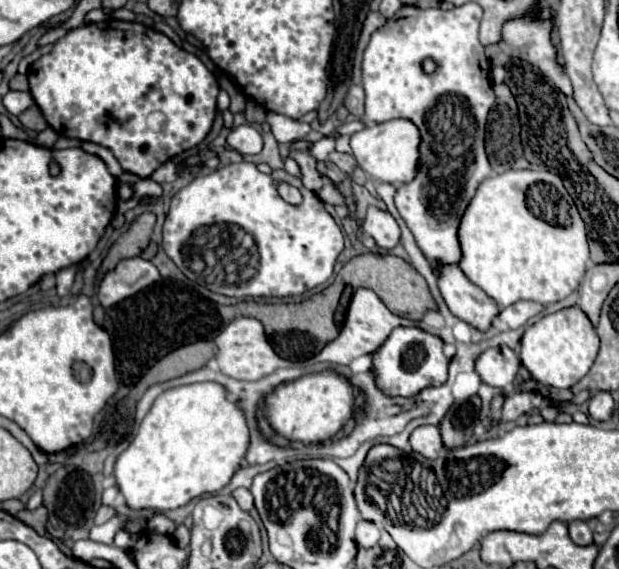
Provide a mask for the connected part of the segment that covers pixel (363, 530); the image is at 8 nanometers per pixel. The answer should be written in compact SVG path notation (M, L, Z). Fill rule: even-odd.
M358 522L358 528L356 528L356 544L358 548L372 548L376 546L380 538L380 528L374 526L372 522Z

